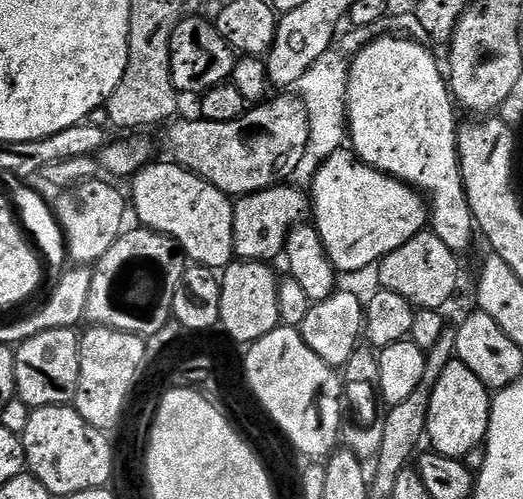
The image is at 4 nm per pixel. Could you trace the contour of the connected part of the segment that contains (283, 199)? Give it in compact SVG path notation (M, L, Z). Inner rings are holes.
M280 185L236 198L233 206L233 245L236 256L243 261L275 261L271 259L284 254L289 233L306 220L303 218L308 218L309 195L298 186Z

